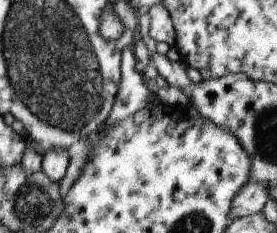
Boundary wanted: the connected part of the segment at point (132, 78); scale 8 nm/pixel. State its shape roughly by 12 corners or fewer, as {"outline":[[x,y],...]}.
{"outline":[[124,47],[118,95],[102,129],[144,107],[150,92]]}

